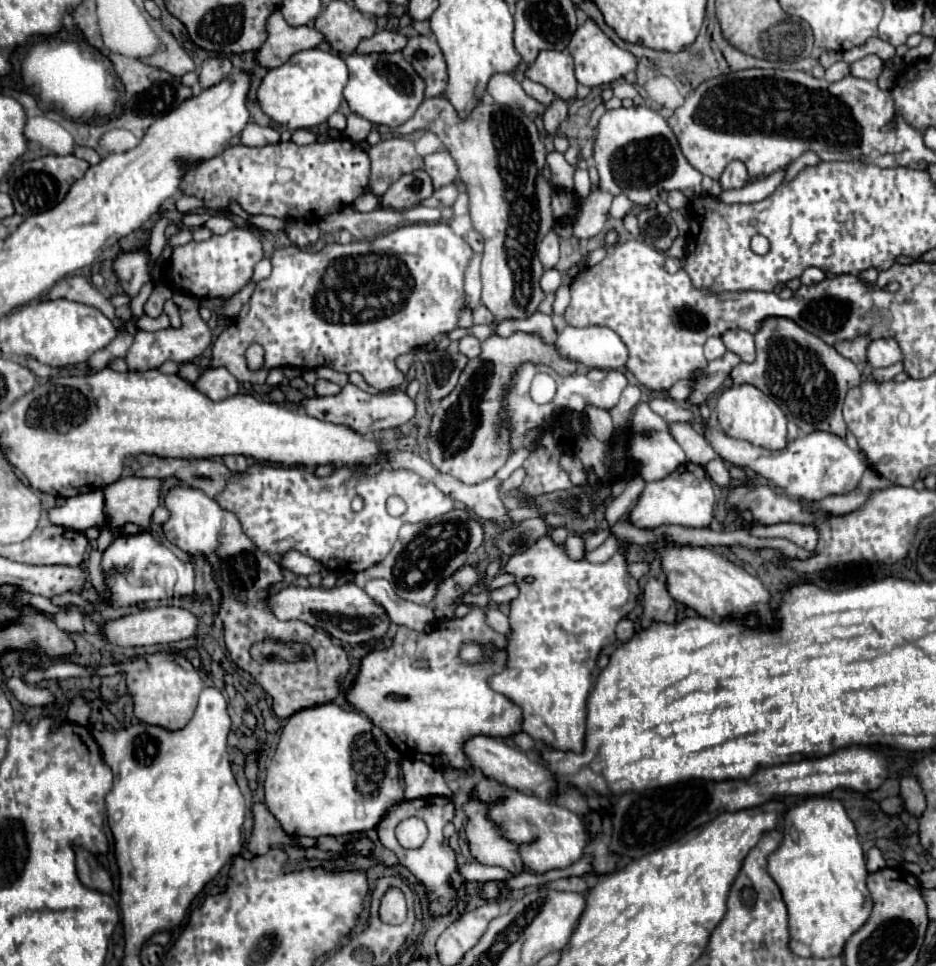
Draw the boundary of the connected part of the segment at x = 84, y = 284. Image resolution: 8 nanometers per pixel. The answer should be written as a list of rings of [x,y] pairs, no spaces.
[[[71,275],[71,277],[63,277],[59,279],[53,289],[49,289],[41,301],[49,301],[49,299],[69,299],[69,301],[77,301],[77,303],[85,303],[91,307],[97,307],[105,317],[115,319],[115,309],[109,303],[109,299],[99,293],[99,289],[95,289],[85,277],[81,275]]]

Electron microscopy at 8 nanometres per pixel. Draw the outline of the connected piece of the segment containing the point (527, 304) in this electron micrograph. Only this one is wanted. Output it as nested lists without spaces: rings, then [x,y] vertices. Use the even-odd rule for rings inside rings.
[[[435,97],[435,99],[423,101],[417,113],[401,127],[379,127],[381,133],[395,133],[395,135],[407,135],[417,129],[429,129],[437,133],[457,163],[459,179],[463,181],[469,195],[469,215],[471,215],[473,227],[485,239],[485,251],[483,251],[483,261],[481,261],[481,283],[483,283],[481,303],[493,313],[495,317],[493,325],[505,319],[531,317],[537,311],[539,303],[545,299],[545,293],[539,287],[539,279],[545,269],[539,261],[537,251],[543,237],[555,225],[555,217],[551,213],[551,187],[553,185],[551,181],[543,177],[547,153],[539,139],[535,123],[521,109],[511,109],[497,103],[479,103],[471,111],[471,115],[463,121],[457,117],[457,111],[447,99]]]

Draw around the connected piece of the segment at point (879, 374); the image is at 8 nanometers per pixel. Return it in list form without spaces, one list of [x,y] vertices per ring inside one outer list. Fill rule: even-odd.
[[[895,363],[891,367],[885,367],[885,369],[873,369],[873,379],[883,383],[883,381],[891,381],[897,373],[903,371],[903,363]]]

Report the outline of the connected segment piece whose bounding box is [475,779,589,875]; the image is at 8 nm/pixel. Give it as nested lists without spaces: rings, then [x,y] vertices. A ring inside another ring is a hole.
[[[483,779],[481,783],[477,783],[475,797],[489,803],[489,817],[503,827],[503,831],[509,839],[513,839],[521,845],[523,863],[531,871],[543,875],[553,869],[567,869],[583,857],[589,835],[583,825],[583,819],[577,813],[571,813],[567,807],[555,805],[551,801],[543,801],[539,797],[523,795],[493,779]],[[501,797],[505,799],[503,803],[499,803]],[[529,841],[533,841],[533,843],[529,843]]]

